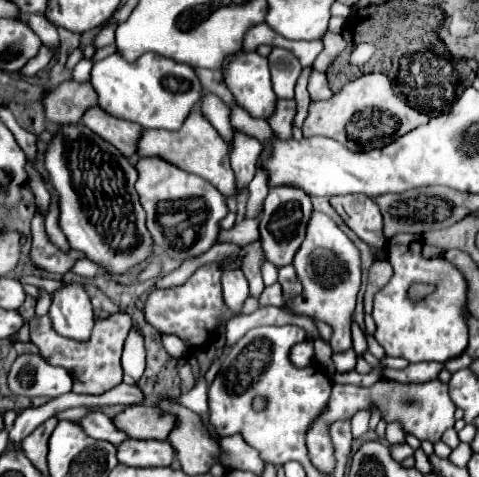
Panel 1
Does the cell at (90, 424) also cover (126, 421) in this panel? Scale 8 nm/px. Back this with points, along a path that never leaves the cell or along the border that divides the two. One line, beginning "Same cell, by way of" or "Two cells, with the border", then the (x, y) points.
Two cells, with the border (111, 419), (111, 422), (115, 425), (115, 430), (123, 431), (123, 434), (126, 434), (129, 438)

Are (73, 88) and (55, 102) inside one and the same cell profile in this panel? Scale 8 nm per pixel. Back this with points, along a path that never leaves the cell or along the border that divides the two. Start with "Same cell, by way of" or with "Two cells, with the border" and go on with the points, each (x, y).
Same cell, by way of (63, 93)

